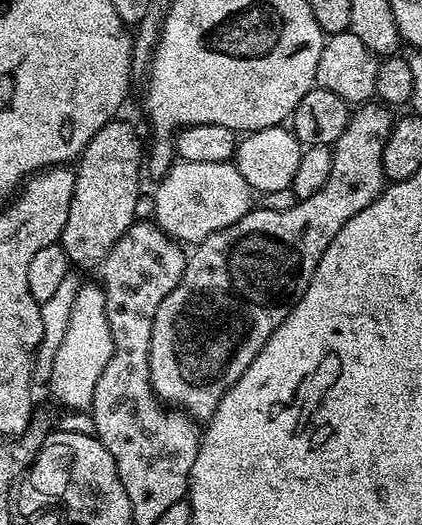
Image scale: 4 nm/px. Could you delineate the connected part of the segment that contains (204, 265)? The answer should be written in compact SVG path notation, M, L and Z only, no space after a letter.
M360 104L351 111L346 132L333 142L330 176L314 196L301 198L289 210L253 208L242 220L195 243L196 250L187 255L182 280L158 304L150 332L150 385L161 402L179 408L193 420L207 420L218 408L222 396L250 368L254 356L262 352L266 340L290 316L300 297L306 292L318 260L326 248L342 232L351 218L358 216L374 199L380 197L385 185L382 154L392 131L394 114L383 104Z

